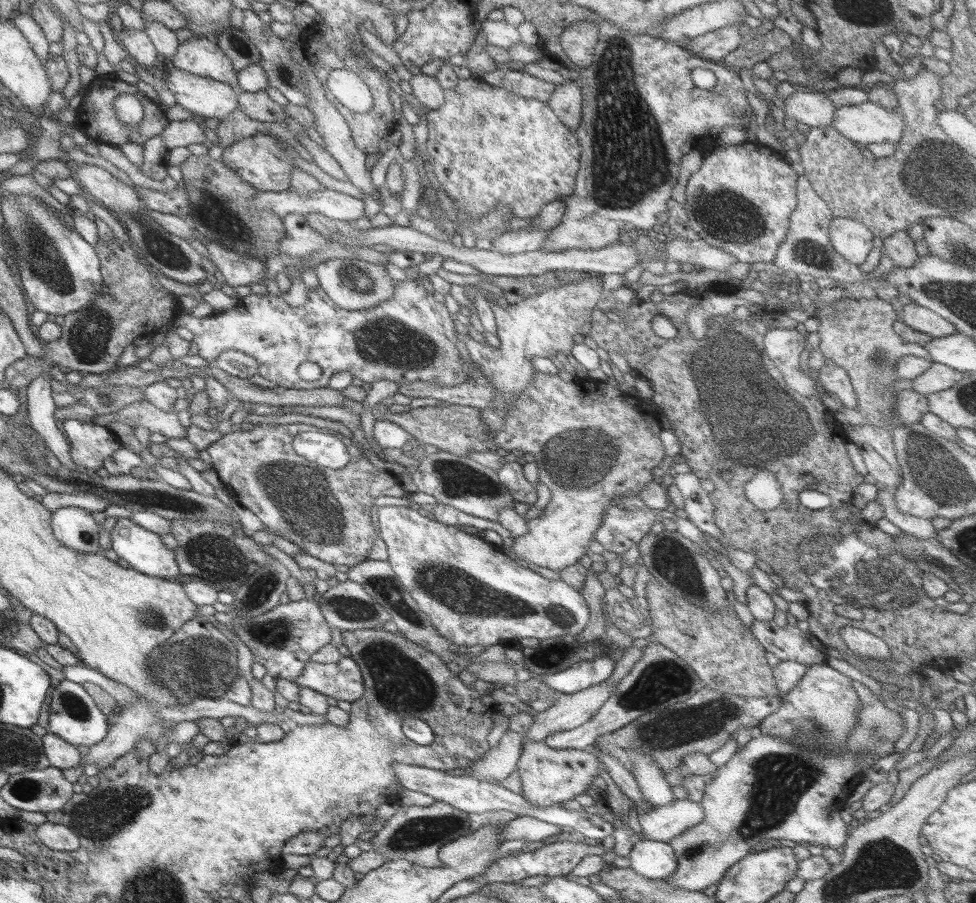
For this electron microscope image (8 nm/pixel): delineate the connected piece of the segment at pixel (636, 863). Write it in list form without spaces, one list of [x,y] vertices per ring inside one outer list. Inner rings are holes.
[[[639,840],[628,857],[630,868],[648,880],[664,881],[677,872],[677,856],[670,843]]]

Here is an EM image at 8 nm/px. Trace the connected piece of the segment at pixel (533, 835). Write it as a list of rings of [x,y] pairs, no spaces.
[[[519,816],[505,824],[501,834],[501,842],[505,840],[526,840],[526,842],[540,842],[550,836],[560,834],[561,827],[544,822],[530,816]]]

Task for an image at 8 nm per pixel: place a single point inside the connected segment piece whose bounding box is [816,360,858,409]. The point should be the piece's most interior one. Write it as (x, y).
(835, 380)

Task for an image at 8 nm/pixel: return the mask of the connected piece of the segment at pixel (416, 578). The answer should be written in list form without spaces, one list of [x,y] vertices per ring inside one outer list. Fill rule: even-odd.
[[[384,505],[373,510],[373,517],[377,533],[386,543],[387,561],[398,582],[427,614],[432,626],[438,630],[438,636],[446,638],[450,644],[487,647],[492,644],[510,645],[522,638],[540,641],[564,634],[578,636],[590,622],[590,611],[581,591],[562,579],[553,581],[542,577],[482,537],[472,536],[459,527],[446,526],[410,506]]]

